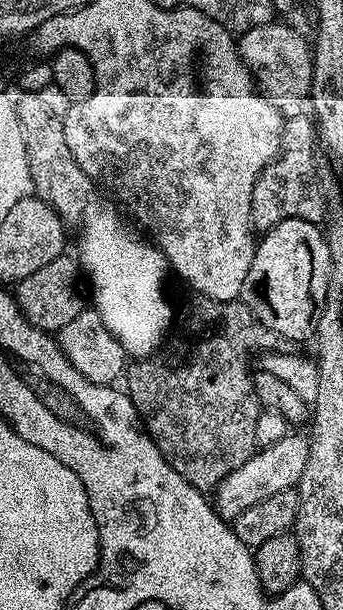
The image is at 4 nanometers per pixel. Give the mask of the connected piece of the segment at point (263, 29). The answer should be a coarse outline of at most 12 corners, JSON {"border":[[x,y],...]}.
{"border":[[274,21],[240,32],[241,60],[268,99],[310,98],[308,38]]}

